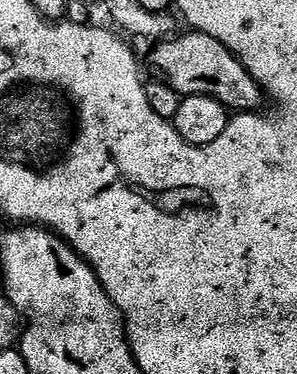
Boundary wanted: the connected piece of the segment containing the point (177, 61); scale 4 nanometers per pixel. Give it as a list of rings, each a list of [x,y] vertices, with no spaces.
[[[204,30],[175,35],[157,43],[150,56],[151,64],[162,74],[161,79],[181,96],[210,96],[234,112],[259,111],[266,97],[249,67],[237,59],[213,33]]]

